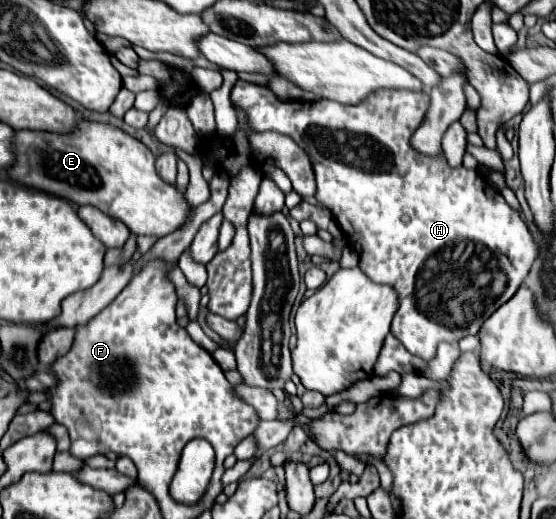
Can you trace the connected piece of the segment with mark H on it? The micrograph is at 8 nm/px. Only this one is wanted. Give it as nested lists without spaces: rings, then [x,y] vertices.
[[[238,79],[232,93],[230,93],[232,105],[240,111],[244,111],[246,115],[246,123],[248,129],[254,133],[264,133],[264,131],[276,131],[282,135],[288,135],[296,141],[296,145],[300,145],[306,155],[310,157],[314,175],[316,175],[316,197],[324,203],[324,207],[328,207],[332,211],[332,215],[336,217],[340,229],[346,235],[346,241],[350,243],[350,247],[358,253],[360,257],[360,269],[374,281],[374,283],[384,283],[396,289],[398,297],[400,297],[400,307],[392,319],[392,335],[396,339],[400,339],[400,343],[406,347],[406,351],[410,351],[412,355],[428,361],[436,355],[436,345],[440,341],[460,341],[466,335],[478,335],[482,323],[498,309],[502,307],[506,301],[512,299],[512,295],[518,291],[518,287],[522,285],[522,281],[526,279],[528,271],[532,269],[532,263],[536,261],[536,257],[540,255],[540,245],[534,241],[532,233],[528,231],[526,223],[520,219],[520,215],[510,209],[510,205],[504,201],[504,197],[486,183],[486,179],[474,171],[474,169],[464,169],[462,165],[458,169],[450,169],[446,165],[446,159],[430,159],[426,155],[420,155],[418,151],[414,151],[410,147],[410,135],[418,129],[418,125],[424,119],[424,113],[428,109],[428,95],[426,93],[414,93],[414,91],[376,91],[376,95],[370,95],[368,99],[364,99],[360,105],[344,105],[338,101],[330,101],[330,99],[320,99],[320,101],[280,101],[278,97],[272,95],[270,89],[266,89],[264,85],[254,85],[248,81]]]

